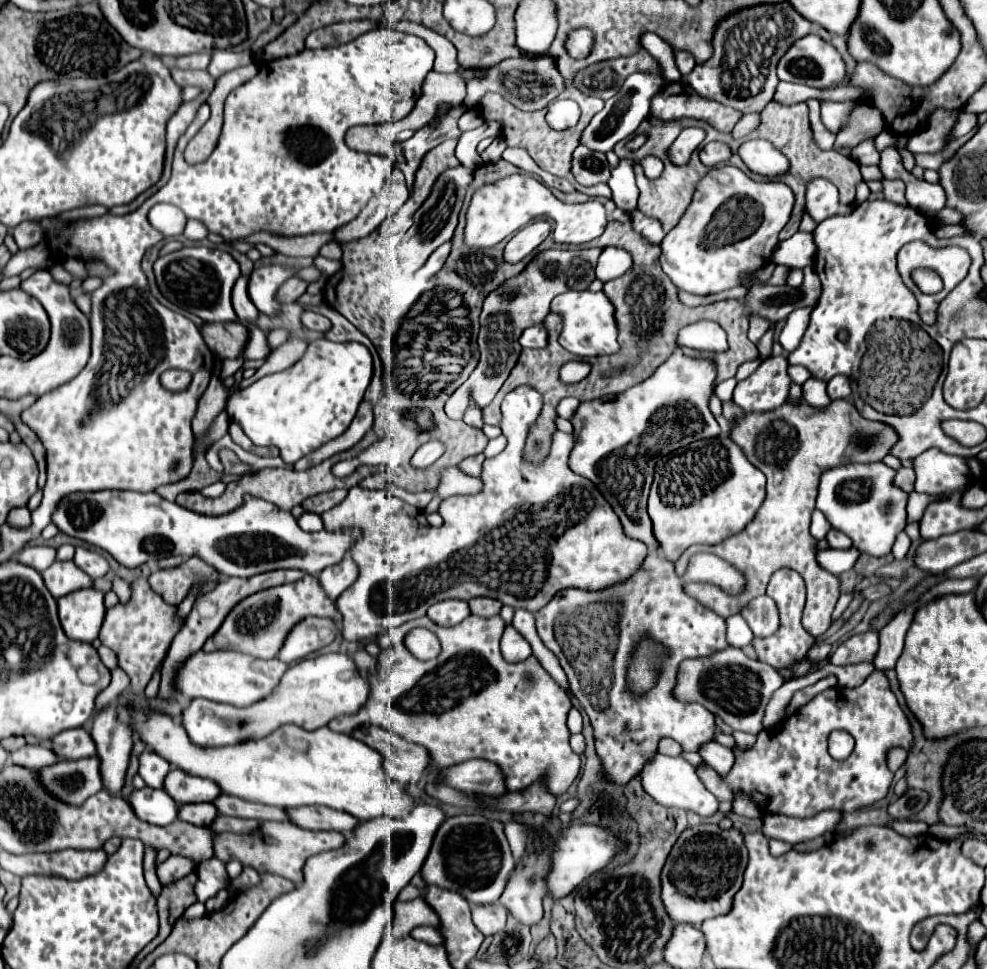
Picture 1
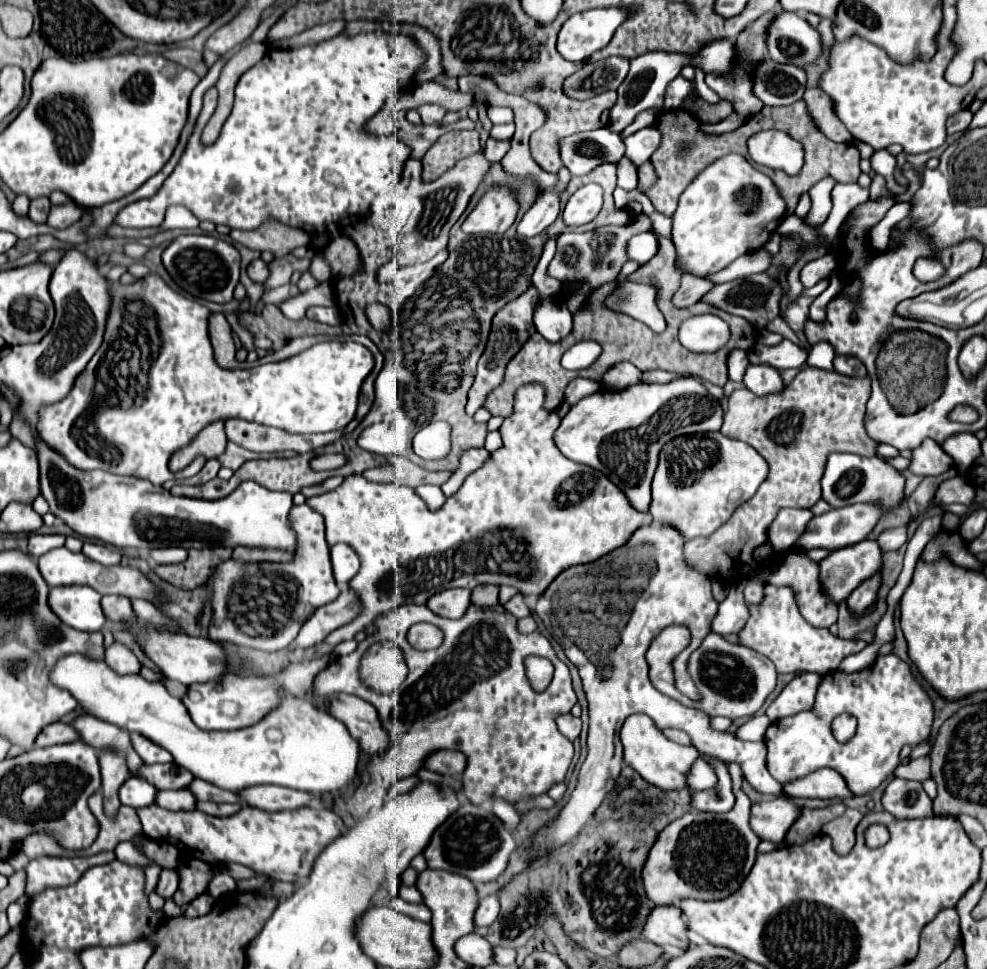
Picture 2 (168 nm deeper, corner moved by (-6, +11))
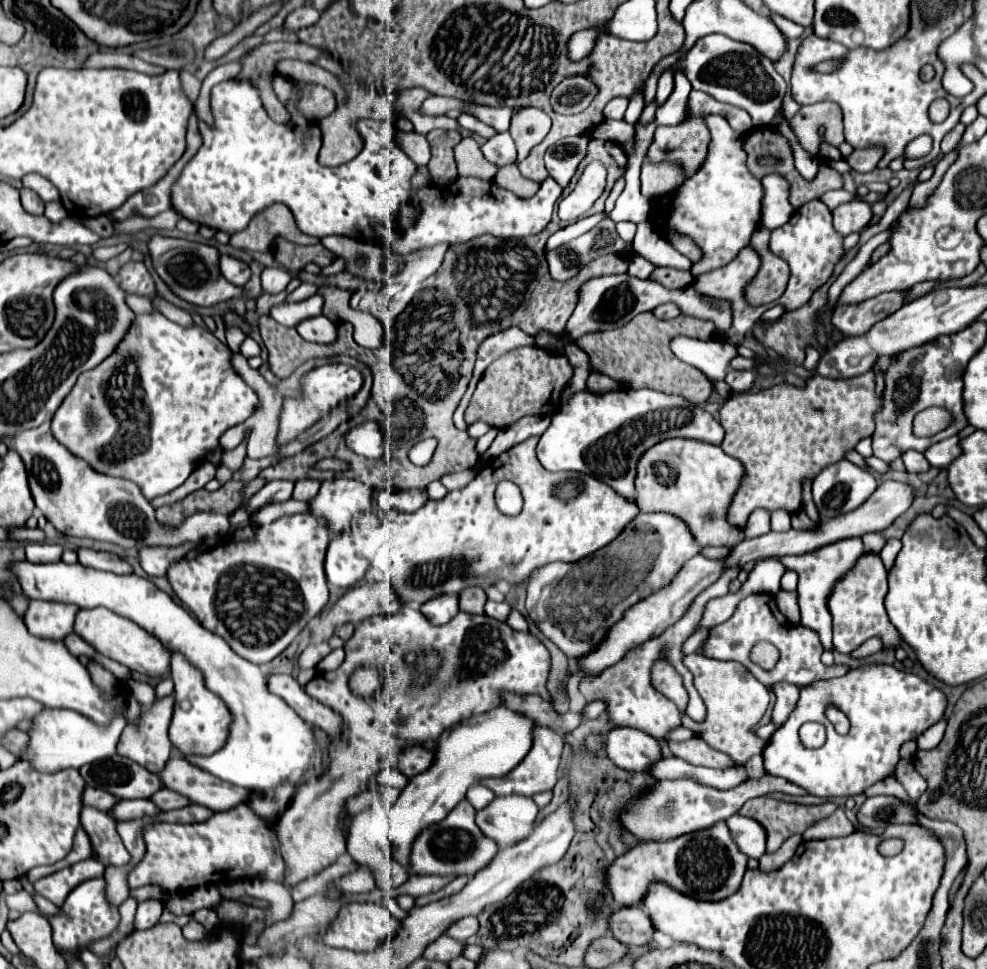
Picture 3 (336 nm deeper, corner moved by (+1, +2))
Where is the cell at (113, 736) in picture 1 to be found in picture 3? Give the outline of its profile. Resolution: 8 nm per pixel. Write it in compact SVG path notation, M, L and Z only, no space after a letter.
M81 810L81 826L89 836L93 856L103 864L103 866L123 866L129 860L129 852L125 850L117 830L115 830L115 820L107 816L107 812L101 810Z

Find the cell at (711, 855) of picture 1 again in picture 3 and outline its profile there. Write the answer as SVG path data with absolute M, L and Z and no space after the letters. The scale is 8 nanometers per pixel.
M719 822L707 830L675 838L673 842L643 842L625 852L605 870L605 886L611 890L617 906L639 904L649 882L669 882L669 886L697 900L721 900L737 892L745 870L745 854L737 850L725 822Z

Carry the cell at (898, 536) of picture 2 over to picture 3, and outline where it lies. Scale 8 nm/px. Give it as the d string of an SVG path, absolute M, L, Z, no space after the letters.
M871 532L871 534L863 536L863 544L865 544L865 552L879 554L881 548L883 548L883 544L885 544L885 538L879 532Z

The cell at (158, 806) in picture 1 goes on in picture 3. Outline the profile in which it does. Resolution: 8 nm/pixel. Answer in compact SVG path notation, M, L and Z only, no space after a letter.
M85 788L81 794L81 802L83 806L93 806L97 810L111 810L111 806L115 806L117 798L113 798L111 794L105 794L105 790L97 790L97 788Z

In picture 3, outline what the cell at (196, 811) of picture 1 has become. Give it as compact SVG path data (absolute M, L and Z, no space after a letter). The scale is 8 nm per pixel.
M119 800L107 814L117 822L137 820L149 814L157 814L157 806L153 806L153 802L149 800Z

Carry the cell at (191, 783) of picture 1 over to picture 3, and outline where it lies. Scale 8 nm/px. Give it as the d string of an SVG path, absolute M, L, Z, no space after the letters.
M119 754L85 764L79 768L79 774L87 786L101 788L117 798L149 798L163 788L157 774Z

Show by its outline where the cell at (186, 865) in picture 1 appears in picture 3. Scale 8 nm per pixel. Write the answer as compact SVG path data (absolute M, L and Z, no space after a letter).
M145 900L139 904L135 914L135 930L149 930L159 922L163 906L159 900Z

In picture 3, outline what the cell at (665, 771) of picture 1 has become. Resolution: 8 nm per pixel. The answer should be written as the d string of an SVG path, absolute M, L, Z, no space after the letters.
M613 728L605 740L605 754L625 770L643 770L661 758L659 742L635 728Z

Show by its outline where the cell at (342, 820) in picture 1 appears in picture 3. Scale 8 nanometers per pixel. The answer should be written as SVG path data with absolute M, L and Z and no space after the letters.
M169 758L161 772L157 772L161 784L177 794L183 794L193 804L209 806L211 810L229 810L249 800L249 790L221 782L213 774L193 766L185 758Z

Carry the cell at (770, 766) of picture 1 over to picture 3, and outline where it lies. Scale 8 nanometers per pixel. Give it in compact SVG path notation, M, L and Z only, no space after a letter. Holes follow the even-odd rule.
M865 664L859 666L857 670L847 672L841 678L833 678L827 682L815 682L809 686L801 688L799 700L789 714L787 722L769 738L767 748L763 752L765 758L765 770L773 776L781 776L787 782L801 786L809 794L815 796L825 796L825 798L835 798L835 796L855 796L861 794L867 786L875 784L881 778L887 778L897 762L899 762L899 748L907 740L915 740L921 732L925 732L929 726L939 722L943 718L943 712L947 708L947 696L925 682L923 678L915 674L905 674L893 666L883 666L883 664ZM827 704L835 704L839 710L845 712L845 716L851 720L851 730L847 736L839 736L831 722L825 718L825 708ZM805 722L819 722L827 728L827 740L821 748L817 750L807 750L801 740L799 740L799 728Z

